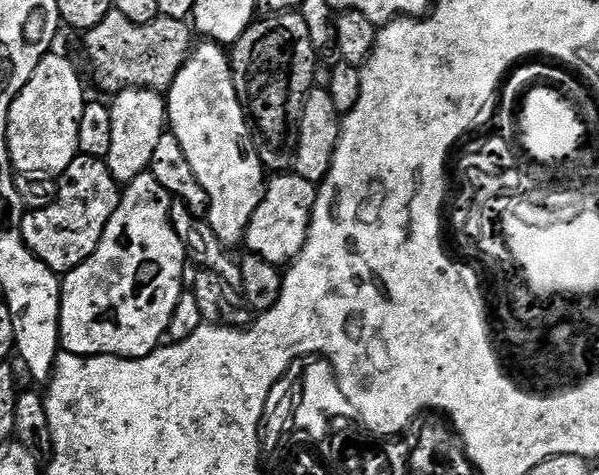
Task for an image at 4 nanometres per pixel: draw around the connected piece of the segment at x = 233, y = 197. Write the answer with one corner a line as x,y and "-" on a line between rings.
201,41
190,51
188,61
167,89
167,127
171,134
179,137
179,145
183,145
183,153
187,153
191,170
207,193
207,221
215,237
226,245
240,244
245,238
245,230
251,225
251,217
255,217
255,209
259,209
259,201
265,196
267,172
253,144
253,128
241,108
233,80
233,64
222,44

